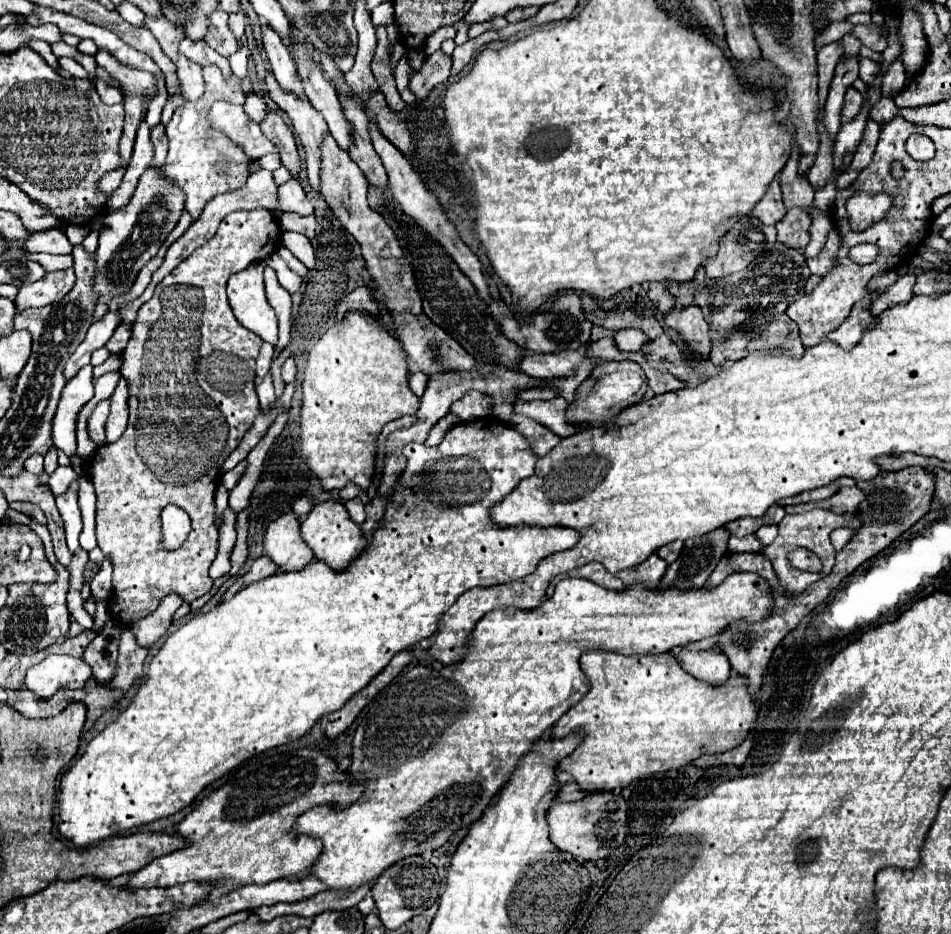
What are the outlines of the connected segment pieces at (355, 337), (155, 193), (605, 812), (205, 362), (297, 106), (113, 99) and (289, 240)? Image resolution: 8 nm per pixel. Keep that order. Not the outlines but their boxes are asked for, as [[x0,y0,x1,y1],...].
[[299,313,419,491],[93,167,183,299],[547,793,627,861],[89,209,279,625],[267,71,329,193],[94,79,123,106],[281,231,315,269]]

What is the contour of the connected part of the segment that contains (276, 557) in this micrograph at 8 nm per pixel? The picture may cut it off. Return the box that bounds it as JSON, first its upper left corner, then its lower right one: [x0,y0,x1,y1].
[263,513,313,573]

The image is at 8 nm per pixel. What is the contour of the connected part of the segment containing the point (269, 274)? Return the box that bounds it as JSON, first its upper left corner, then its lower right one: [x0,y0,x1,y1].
[264,267,291,359]

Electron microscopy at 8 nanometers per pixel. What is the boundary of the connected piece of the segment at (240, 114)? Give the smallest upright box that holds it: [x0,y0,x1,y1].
[207,101,275,159]

